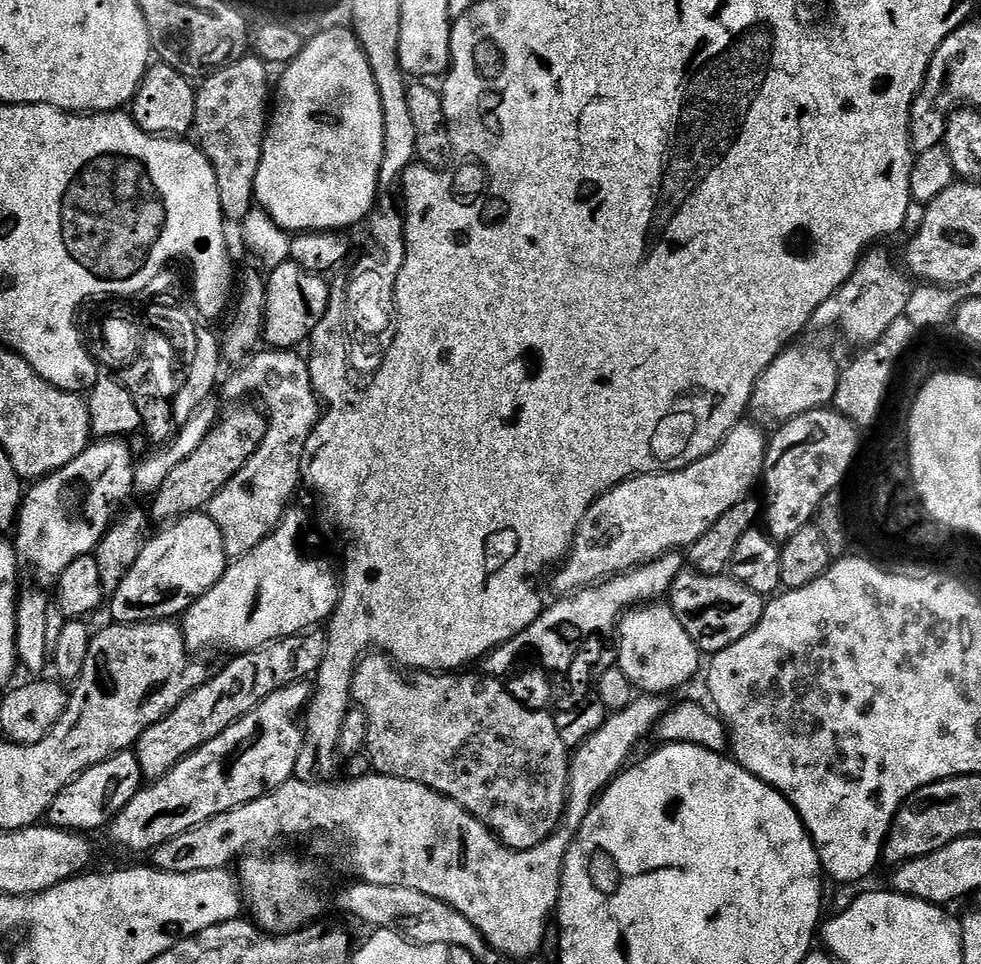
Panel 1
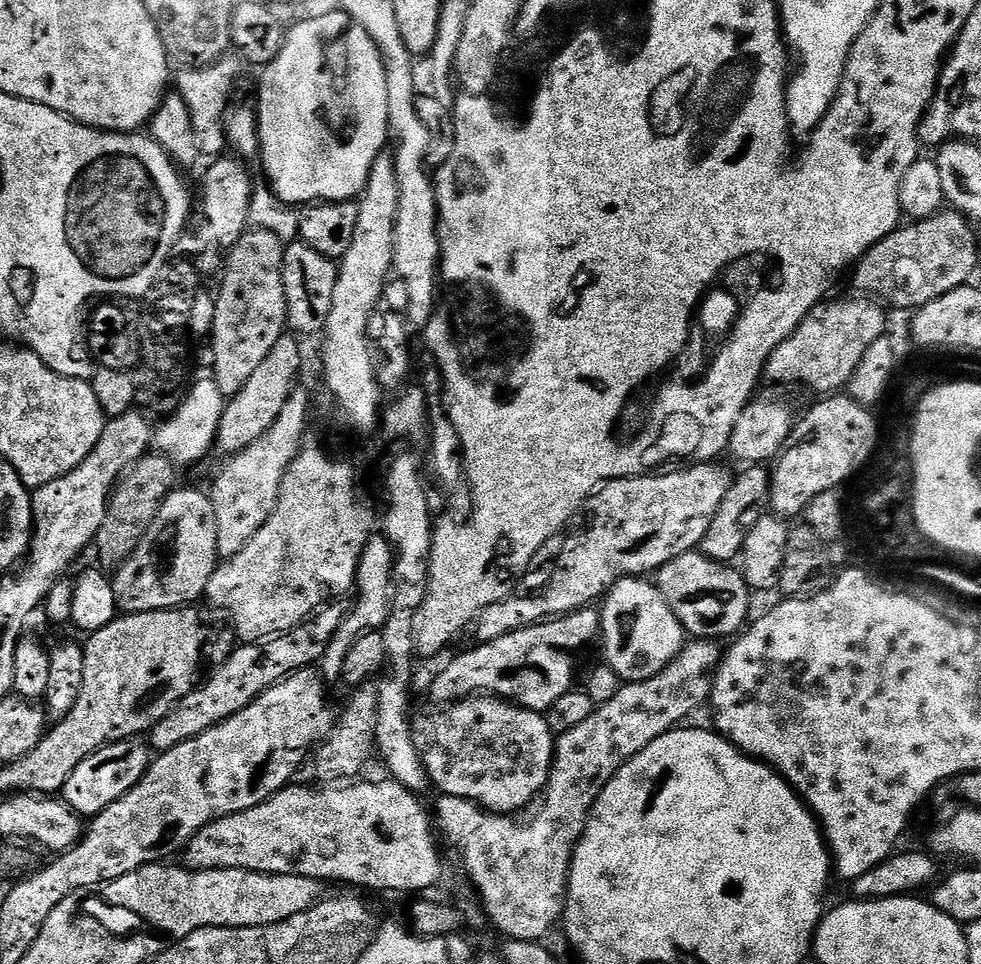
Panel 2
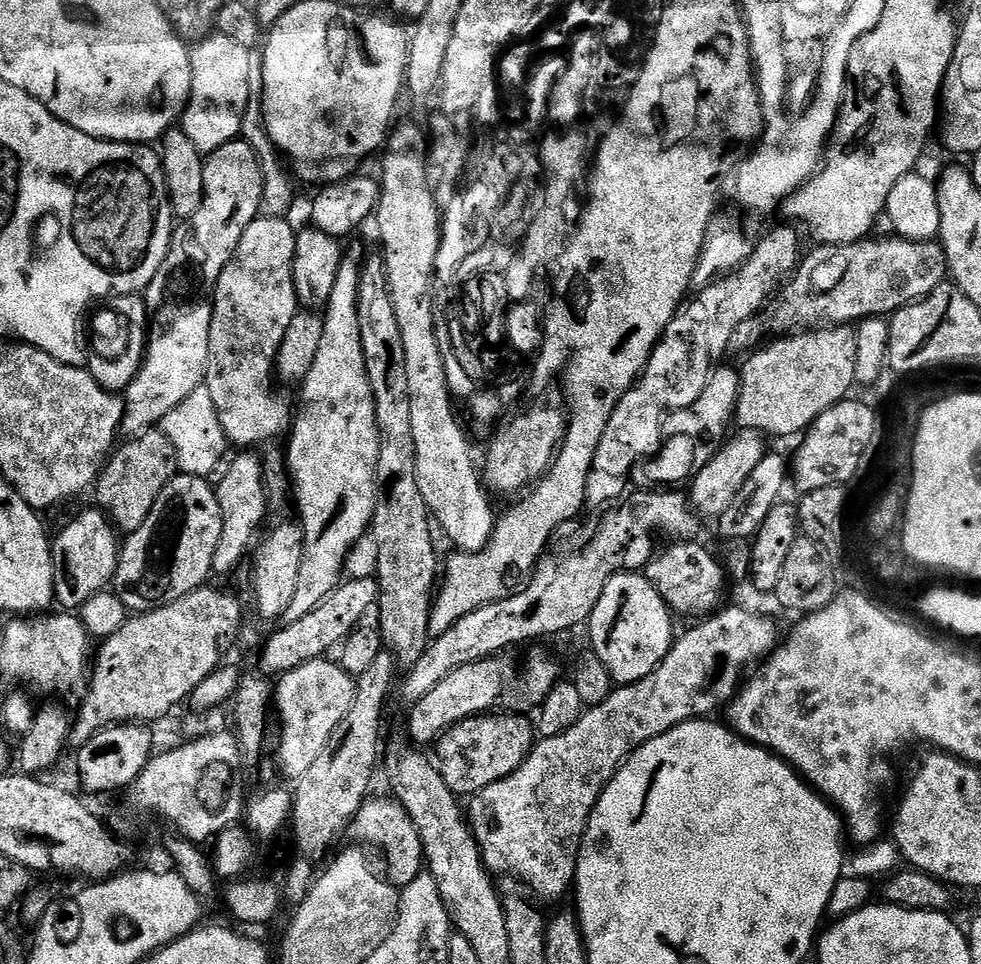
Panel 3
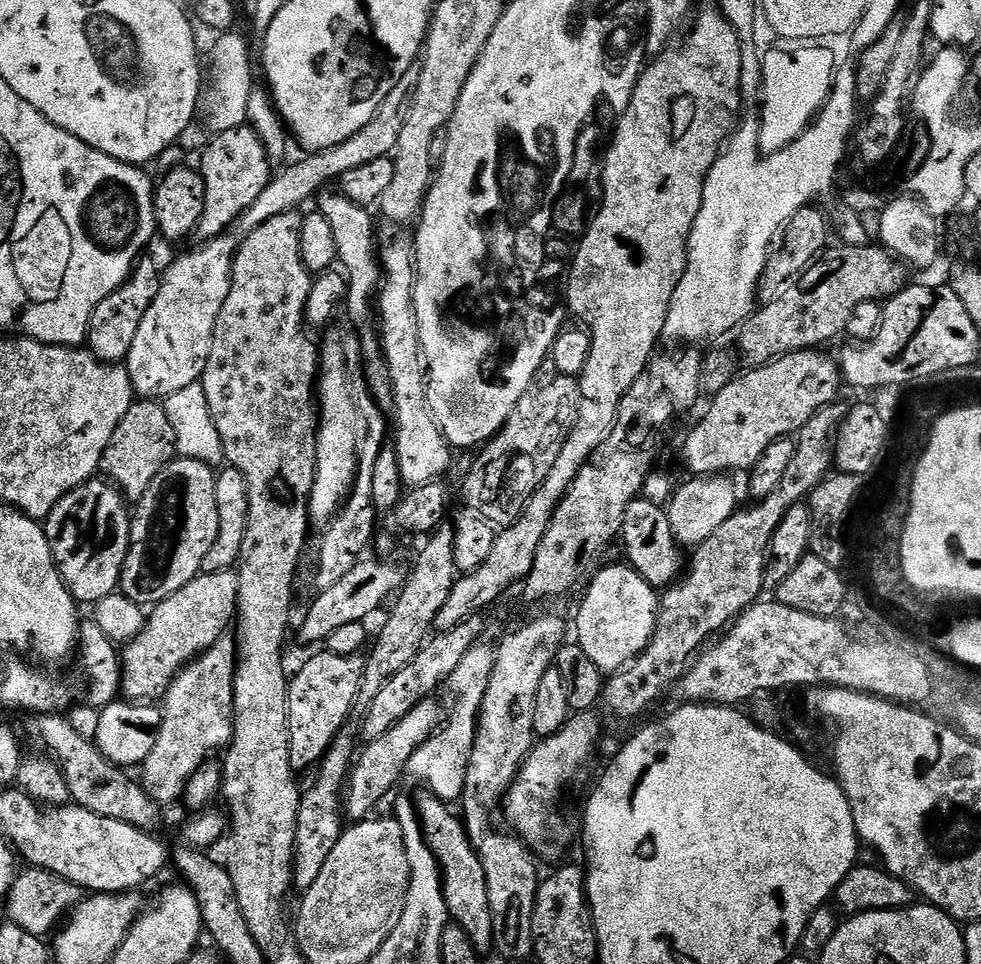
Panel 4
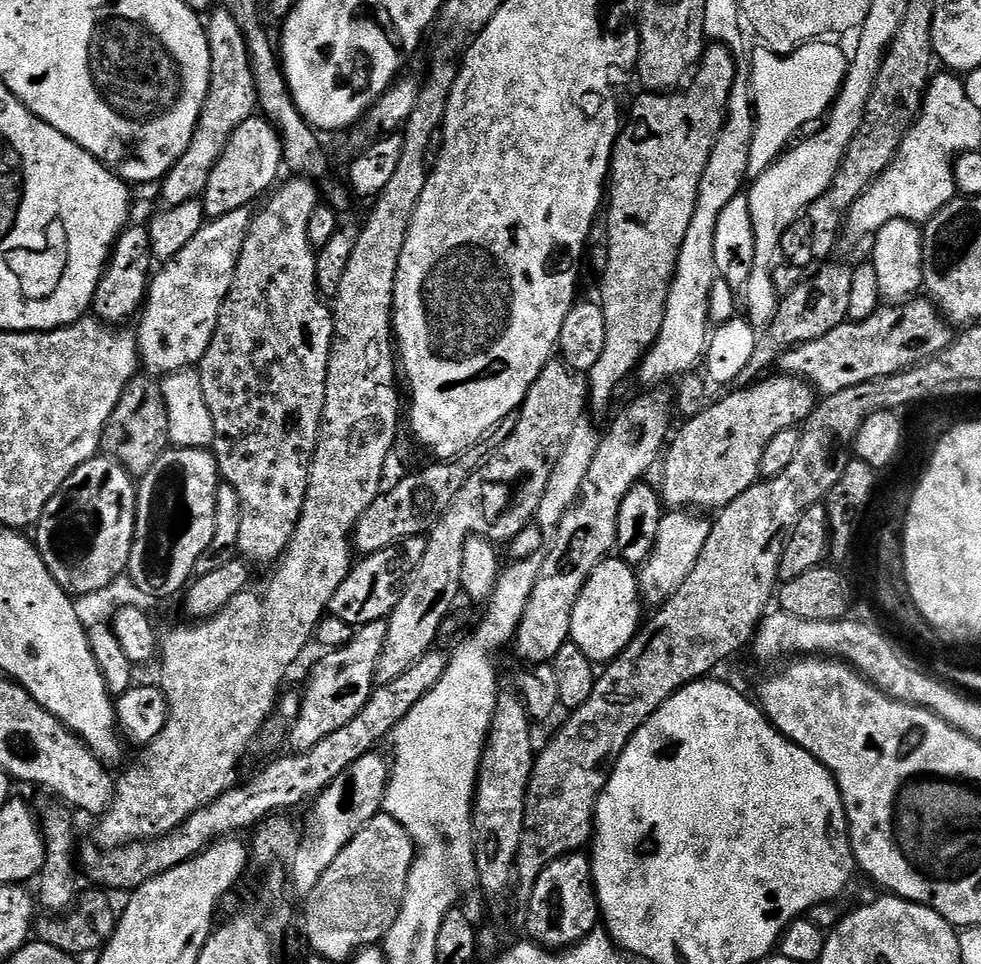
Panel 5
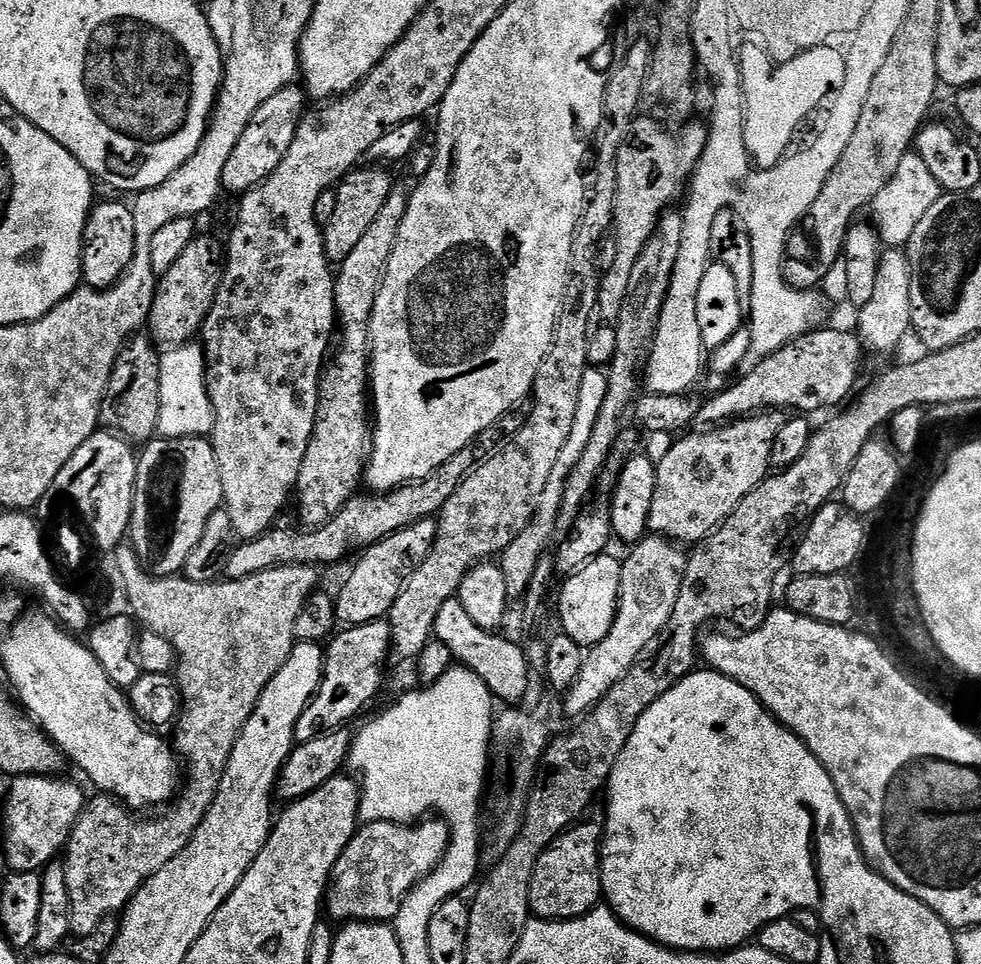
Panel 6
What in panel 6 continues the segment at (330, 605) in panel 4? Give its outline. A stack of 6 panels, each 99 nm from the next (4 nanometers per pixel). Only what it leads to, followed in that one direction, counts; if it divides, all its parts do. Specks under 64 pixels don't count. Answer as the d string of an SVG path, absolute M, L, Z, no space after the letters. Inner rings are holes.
M430 519L414 522L414 526L398 530L372 548L363 549L359 557L361 560L353 566L340 596L335 597L337 621L341 625L351 626L385 619L398 594L402 594L404 583L411 578L414 570L418 570L426 554L430 554L435 541L436 520Z

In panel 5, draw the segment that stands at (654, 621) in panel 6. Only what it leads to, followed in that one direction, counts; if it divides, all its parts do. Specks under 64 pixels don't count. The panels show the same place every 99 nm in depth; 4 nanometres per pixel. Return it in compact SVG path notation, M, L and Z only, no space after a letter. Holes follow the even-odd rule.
M668 510L660 517L658 538L652 551L638 568L640 594L645 605L659 606L668 601L690 578L690 570L694 570L694 562L698 562L698 554L702 554L702 546L706 546L706 538L710 538L712 520L699 520L699 515L689 514L684 510Z

